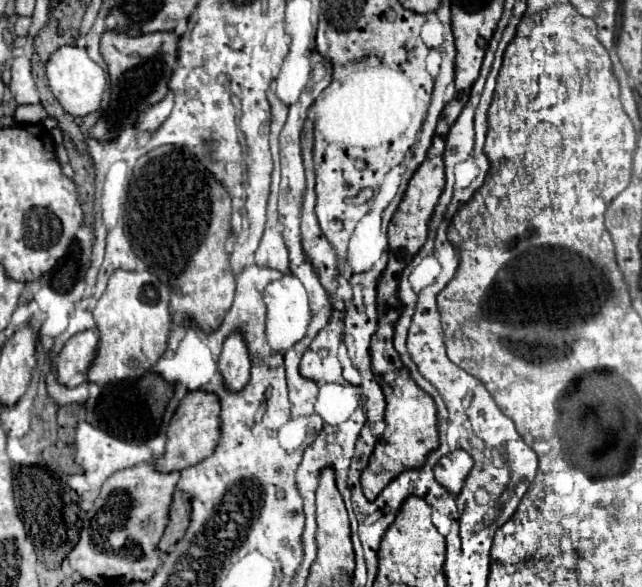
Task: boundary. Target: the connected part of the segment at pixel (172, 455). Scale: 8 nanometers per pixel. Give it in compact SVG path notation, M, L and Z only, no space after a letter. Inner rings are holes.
M190 391L176 411L168 427L168 441L166 441L166 455L156 459L156 467L160 471L182 471L192 467L204 457L210 457L220 443L220 399L216 393L208 391Z

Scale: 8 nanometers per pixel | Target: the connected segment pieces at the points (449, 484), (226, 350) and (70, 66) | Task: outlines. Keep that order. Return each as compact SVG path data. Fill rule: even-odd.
M456 449L438 461L438 465L434 467L434 477L444 489L448 489L448 493L458 495L464 487L468 473L472 471L472 465L472 457L466 451Z
M232 331L222 347L222 355L218 359L218 369L226 381L230 391L242 389L250 379L250 357L248 343L240 331Z
M64 45L56 53L50 55L46 63L46 75L48 75L48 85L58 99L58 103L64 107L74 117L86 117L94 111L100 109L104 91L106 91L106 73L104 69L94 63L86 49L76 47L76 45Z

